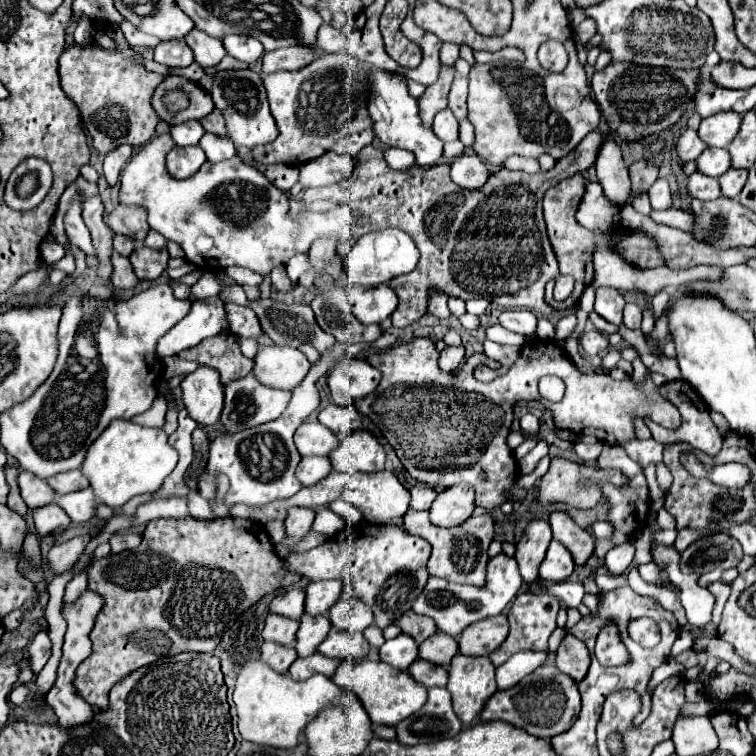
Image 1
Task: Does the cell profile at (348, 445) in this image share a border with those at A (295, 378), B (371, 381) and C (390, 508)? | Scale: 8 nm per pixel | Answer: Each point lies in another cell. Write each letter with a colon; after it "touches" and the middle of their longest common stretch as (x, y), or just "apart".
A: apart
B: apart
C: touches (367, 472)

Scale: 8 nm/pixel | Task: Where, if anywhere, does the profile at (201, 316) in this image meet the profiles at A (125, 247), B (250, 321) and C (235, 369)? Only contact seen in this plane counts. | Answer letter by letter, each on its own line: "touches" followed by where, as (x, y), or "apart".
A: apart
B: touches (226, 316)
C: touches (202, 340)

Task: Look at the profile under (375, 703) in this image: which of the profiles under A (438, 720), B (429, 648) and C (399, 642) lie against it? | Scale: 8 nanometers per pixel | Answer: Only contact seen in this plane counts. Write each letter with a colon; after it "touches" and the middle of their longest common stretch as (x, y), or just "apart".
A: touches (416, 711)
B: apart
C: touches (393, 666)

